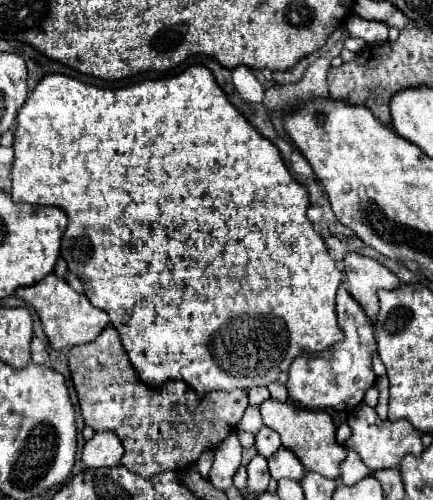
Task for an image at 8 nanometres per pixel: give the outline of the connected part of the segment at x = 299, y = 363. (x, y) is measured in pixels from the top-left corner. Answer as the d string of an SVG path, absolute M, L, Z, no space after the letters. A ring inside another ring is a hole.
M344 285L336 293L336 313L338 325L344 331L344 339L322 353L296 357L288 371L286 389L290 397L308 409L350 411L362 403L366 389L376 383L376 375L372 371L372 357L376 353L374 329L362 307L354 301Z

